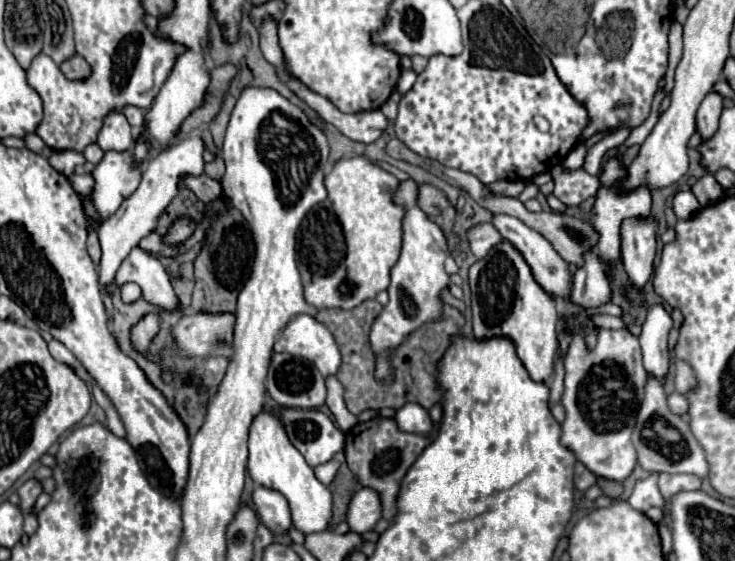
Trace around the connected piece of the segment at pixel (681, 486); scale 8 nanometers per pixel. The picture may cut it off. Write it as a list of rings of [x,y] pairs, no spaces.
[[[661,474],[659,476],[659,490],[669,500],[679,490],[699,490],[701,480],[695,474]]]

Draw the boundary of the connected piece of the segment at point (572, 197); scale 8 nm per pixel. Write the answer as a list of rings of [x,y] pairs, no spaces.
[[[557,164],[551,170],[551,178],[555,182],[553,196],[559,198],[567,206],[577,206],[591,198],[599,188],[599,178],[587,174],[585,170],[567,170]]]

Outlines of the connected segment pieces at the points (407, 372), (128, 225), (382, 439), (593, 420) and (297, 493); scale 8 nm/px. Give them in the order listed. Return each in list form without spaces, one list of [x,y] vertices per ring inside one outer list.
[[[367,300],[351,310],[327,308],[327,310],[319,310],[317,314],[317,320],[323,322],[335,336],[339,352],[343,356],[343,364],[337,372],[337,380],[345,388],[345,404],[349,412],[355,416],[361,414],[363,410],[381,410],[381,408],[399,410],[405,402],[417,402],[429,410],[443,396],[443,390],[437,386],[437,380],[435,380],[437,362],[445,354],[451,342],[451,336],[461,332],[459,328],[463,328],[465,320],[459,310],[455,310],[449,304],[443,304],[443,316],[439,320],[427,322],[419,330],[413,330],[395,350],[391,350],[389,360],[393,368],[393,374],[391,374],[393,378],[389,384],[385,384],[375,378],[375,352],[371,350],[371,344],[369,344],[369,330],[377,314],[381,312],[381,308],[383,306],[377,300]]]
[[[191,136],[191,138],[169,144],[169,148],[161,150],[157,156],[153,156],[147,162],[139,188],[119,206],[119,210],[111,218],[107,218],[101,224],[97,234],[99,234],[99,242],[101,242],[101,250],[103,250],[101,264],[99,264],[99,282],[101,282],[103,294],[115,290],[113,278],[115,278],[117,268],[127,258],[127,254],[137,246],[137,242],[155,230],[159,214],[167,208],[167,204],[173,200],[173,196],[177,196],[181,178],[203,174],[203,166],[205,166],[205,162],[201,158],[203,150],[205,150],[205,142],[201,140],[201,136]]]
[[[373,418],[369,422],[357,424],[347,432],[347,442],[345,442],[345,456],[347,456],[347,466],[355,474],[361,486],[373,488],[383,506],[383,518],[393,520],[395,518],[395,498],[399,492],[401,478],[409,470],[409,466],[415,462],[415,458],[427,448],[429,440],[419,434],[405,434],[397,430],[397,424],[391,418]]]
[[[583,330],[581,334],[575,334],[571,340],[569,352],[565,356],[565,392],[561,398],[561,404],[565,406],[565,420],[563,420],[563,436],[561,444],[569,450],[575,452],[577,460],[585,464],[595,476],[607,478],[607,480],[617,480],[623,482],[631,476],[635,464],[637,464],[637,454],[635,446],[631,444],[631,432],[635,426],[635,418],[645,394],[645,380],[647,372],[643,368],[643,354],[639,340],[629,334],[627,330],[597,330],[597,346],[593,350],[587,350],[585,346],[585,336],[591,330]]]
[[[261,412],[251,426],[249,434],[249,476],[253,478],[255,484],[271,488],[281,492],[291,508],[291,518],[293,526],[301,530],[303,534],[313,534],[313,532],[323,532],[329,528],[329,522],[333,518],[331,510],[331,492],[325,484],[321,484],[313,468],[305,462],[301,452],[289,442],[281,422],[277,416],[269,412]]]

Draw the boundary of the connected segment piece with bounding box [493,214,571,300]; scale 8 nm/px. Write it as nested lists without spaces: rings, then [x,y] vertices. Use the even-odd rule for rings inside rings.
[[[493,214],[493,226],[499,230],[499,234],[509,240],[527,260],[527,264],[533,270],[535,280],[545,288],[545,292],[549,292],[555,298],[563,298],[567,300],[569,296],[569,288],[571,288],[571,272],[567,268],[567,262],[555,252],[555,248],[535,230],[531,230],[527,224],[523,224],[519,218],[507,216],[507,214]]]

